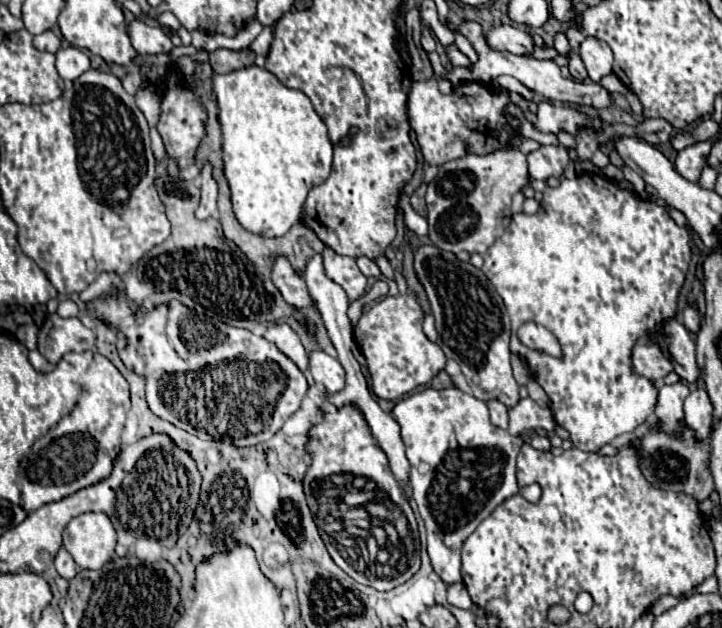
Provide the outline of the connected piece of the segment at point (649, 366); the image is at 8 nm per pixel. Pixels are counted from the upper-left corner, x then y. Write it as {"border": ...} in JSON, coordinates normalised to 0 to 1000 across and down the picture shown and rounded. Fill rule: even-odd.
{"border":[[[882,546],[877,556],[877,588],[904,610],[913,610],[924,594],[932,591],[932,581],[913,549]]]}

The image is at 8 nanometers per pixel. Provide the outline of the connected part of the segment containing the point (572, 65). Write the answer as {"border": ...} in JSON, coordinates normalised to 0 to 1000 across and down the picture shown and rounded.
{"border":[[[794,88],[788,94],[788,116],[791,116],[791,123],[796,129],[810,129],[810,104],[807,104],[807,97],[805,97],[802,88]]]}

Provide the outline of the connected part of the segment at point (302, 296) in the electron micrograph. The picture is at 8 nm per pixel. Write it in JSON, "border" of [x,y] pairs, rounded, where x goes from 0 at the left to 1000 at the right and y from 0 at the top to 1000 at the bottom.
{"border":[[[384,406],[378,412],[373,441],[400,486],[406,486],[411,492],[425,492],[425,489],[436,486],[436,479],[425,460],[425,451],[420,447],[420,438],[403,425],[398,409]]]}

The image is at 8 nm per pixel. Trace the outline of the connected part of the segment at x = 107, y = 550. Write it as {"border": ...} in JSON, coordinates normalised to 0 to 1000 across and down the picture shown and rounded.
{"border":[[[115,817],[87,849],[87,871],[112,906],[140,906],[159,887],[162,846],[145,817]]]}

